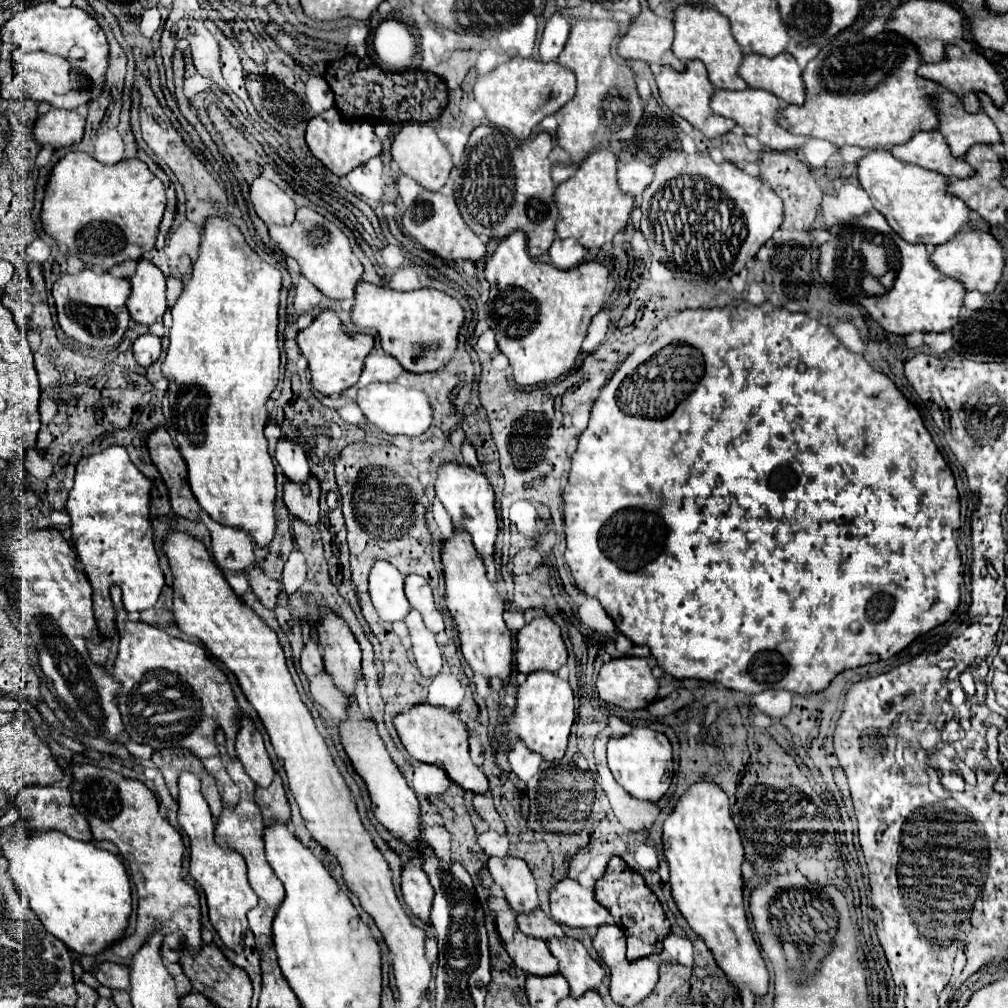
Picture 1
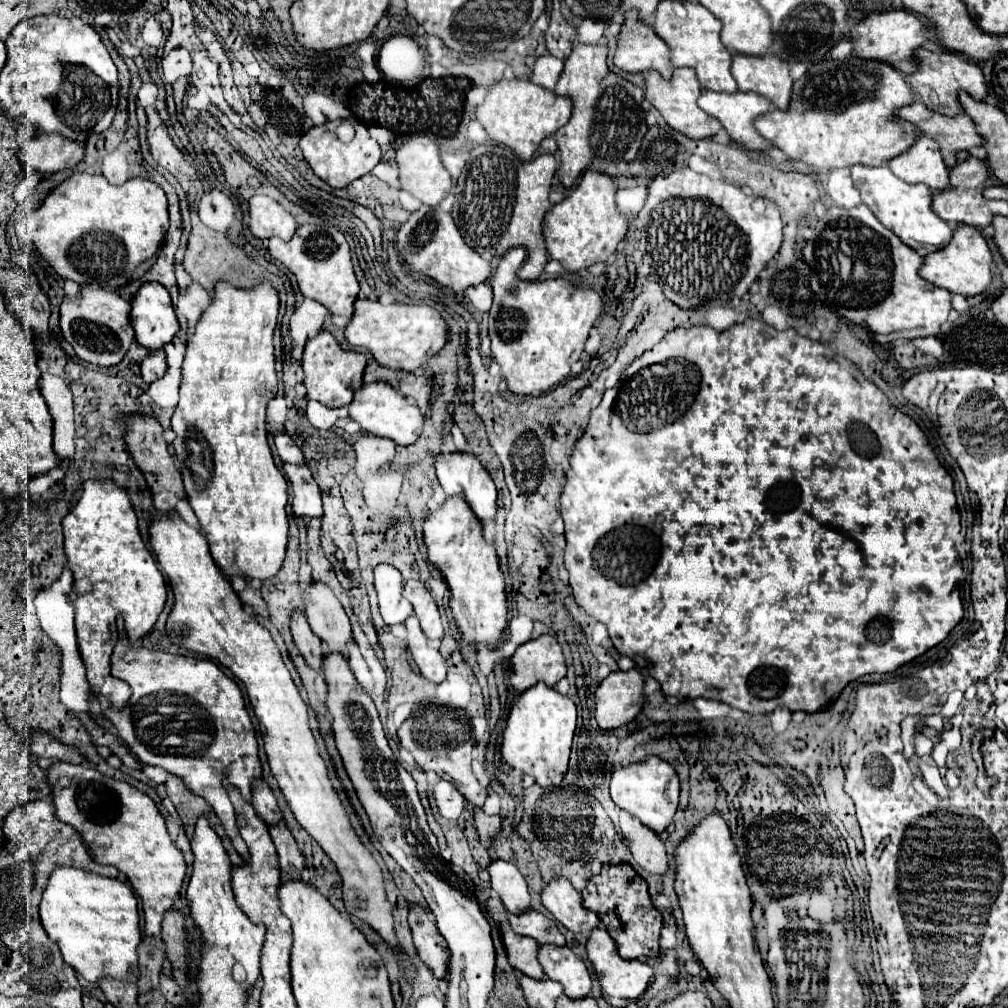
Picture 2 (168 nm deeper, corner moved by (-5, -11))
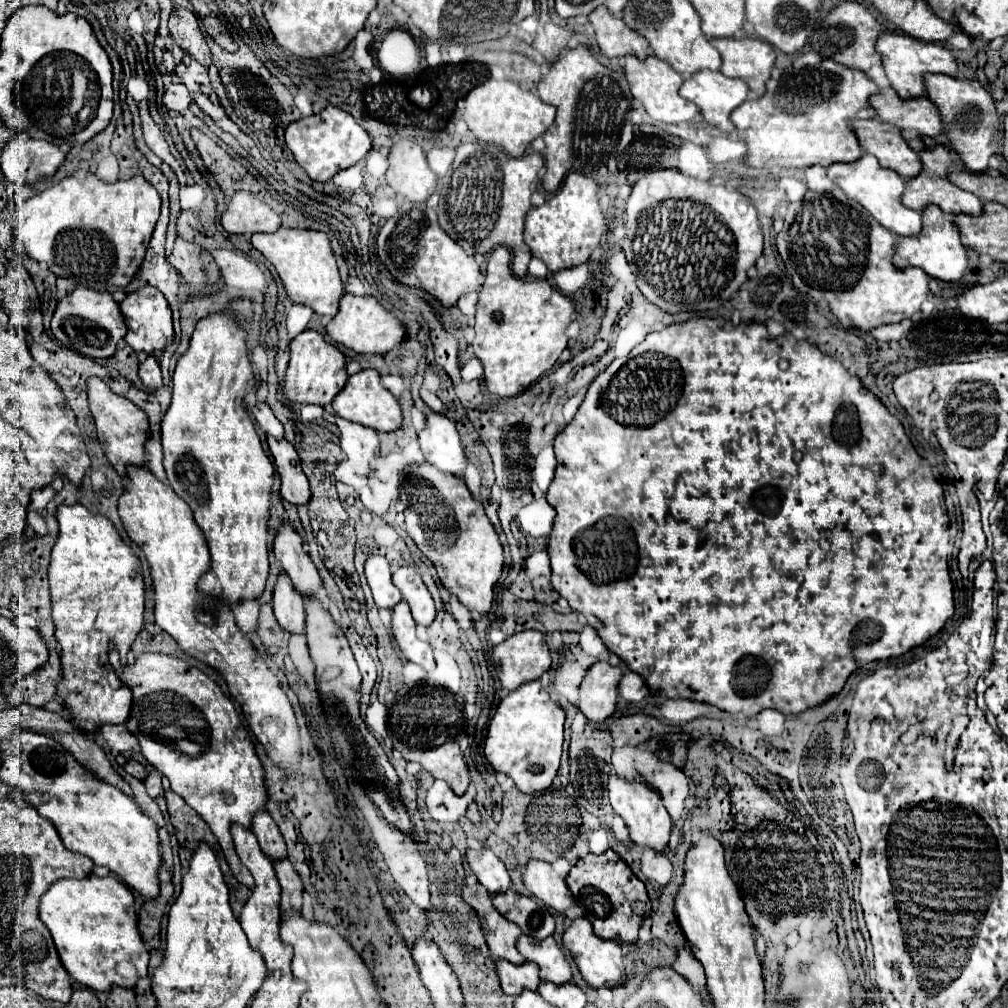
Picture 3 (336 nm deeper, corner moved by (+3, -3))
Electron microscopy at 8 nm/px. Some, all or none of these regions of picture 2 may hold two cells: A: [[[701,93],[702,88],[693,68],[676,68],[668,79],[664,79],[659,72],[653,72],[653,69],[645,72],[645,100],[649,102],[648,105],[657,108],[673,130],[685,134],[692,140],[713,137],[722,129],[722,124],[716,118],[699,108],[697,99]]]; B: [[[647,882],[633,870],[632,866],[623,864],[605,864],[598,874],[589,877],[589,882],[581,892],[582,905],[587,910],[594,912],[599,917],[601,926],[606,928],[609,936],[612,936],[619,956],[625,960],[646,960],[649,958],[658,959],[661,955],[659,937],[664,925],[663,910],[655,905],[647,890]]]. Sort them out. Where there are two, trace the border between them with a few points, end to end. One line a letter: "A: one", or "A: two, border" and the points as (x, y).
A: one
B: one

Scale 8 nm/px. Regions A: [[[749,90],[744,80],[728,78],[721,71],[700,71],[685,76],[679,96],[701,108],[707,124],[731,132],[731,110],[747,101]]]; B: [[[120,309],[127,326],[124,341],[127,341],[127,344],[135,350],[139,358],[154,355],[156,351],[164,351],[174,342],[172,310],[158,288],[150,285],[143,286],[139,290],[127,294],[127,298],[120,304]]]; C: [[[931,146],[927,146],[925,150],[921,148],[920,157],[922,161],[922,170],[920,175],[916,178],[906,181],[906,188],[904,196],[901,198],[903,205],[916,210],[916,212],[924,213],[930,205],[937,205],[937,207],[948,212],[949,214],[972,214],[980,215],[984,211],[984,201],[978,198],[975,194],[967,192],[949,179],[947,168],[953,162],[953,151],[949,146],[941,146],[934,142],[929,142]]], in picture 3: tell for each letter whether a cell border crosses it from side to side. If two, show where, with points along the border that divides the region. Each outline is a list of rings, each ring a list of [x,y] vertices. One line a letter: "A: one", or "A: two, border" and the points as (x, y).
A: one
B: one
C: one

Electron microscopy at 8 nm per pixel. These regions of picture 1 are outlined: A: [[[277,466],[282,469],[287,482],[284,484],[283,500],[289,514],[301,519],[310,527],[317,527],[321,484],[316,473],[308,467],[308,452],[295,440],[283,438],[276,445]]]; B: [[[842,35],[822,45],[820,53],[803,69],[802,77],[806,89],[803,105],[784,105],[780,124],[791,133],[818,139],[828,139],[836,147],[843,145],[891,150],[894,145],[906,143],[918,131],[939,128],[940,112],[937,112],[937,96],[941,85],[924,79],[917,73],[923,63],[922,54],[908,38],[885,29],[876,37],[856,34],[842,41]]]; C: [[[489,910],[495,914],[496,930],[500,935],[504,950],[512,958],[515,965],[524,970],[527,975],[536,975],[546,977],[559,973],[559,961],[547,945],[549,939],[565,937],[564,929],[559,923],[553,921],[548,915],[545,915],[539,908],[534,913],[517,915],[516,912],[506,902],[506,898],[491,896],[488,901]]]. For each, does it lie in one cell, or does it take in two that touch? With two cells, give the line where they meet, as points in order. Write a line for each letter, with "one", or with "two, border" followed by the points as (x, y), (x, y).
A: two, border (312, 471), (310, 476), (302, 483), (291, 480), (287, 481)
B: one
C: two, border (517, 915), (516, 924), (522, 932), (528, 936), (541, 938), (546, 942)

